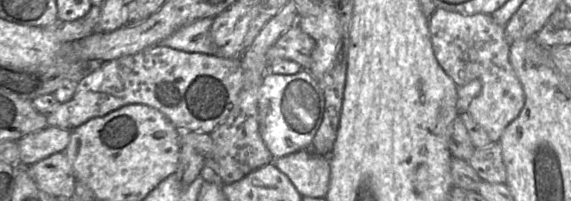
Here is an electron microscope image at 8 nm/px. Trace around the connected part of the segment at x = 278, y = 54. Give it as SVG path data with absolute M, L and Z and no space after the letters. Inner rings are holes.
M294 25L268 50L268 72L270 63L280 59L295 61L302 69L309 71L314 47L314 39Z

